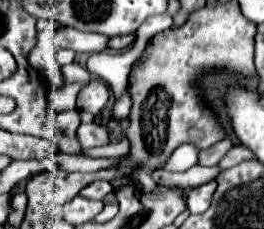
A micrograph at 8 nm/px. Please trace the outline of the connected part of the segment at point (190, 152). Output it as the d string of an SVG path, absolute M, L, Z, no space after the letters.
M181 144L181 146L177 146L177 150L173 150L169 160L165 160L163 170L185 172L197 164L197 158L199 158L199 150L193 148L193 144Z

